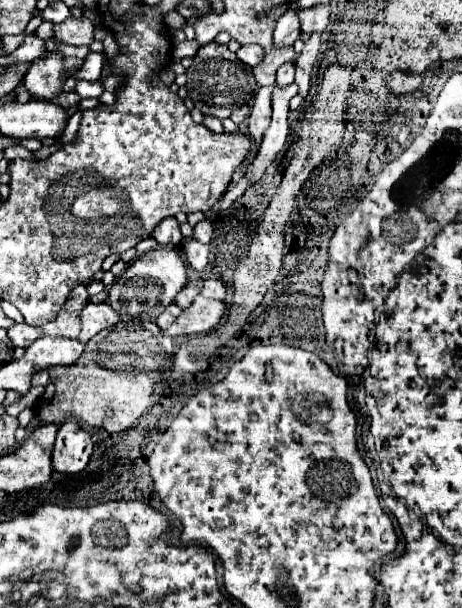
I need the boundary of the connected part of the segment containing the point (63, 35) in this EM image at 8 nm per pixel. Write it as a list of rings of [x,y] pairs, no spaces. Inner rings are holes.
[[[67,18],[61,24],[53,24],[53,38],[63,44],[89,46],[93,42],[93,24],[87,18]]]

